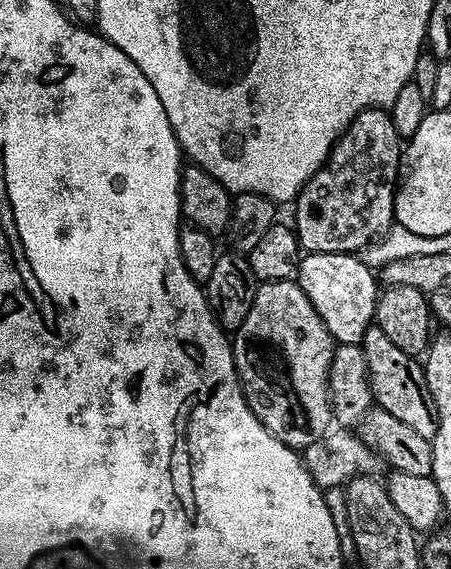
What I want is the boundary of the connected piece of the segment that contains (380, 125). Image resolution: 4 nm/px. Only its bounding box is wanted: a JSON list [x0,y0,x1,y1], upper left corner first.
[292,107,404,253]

